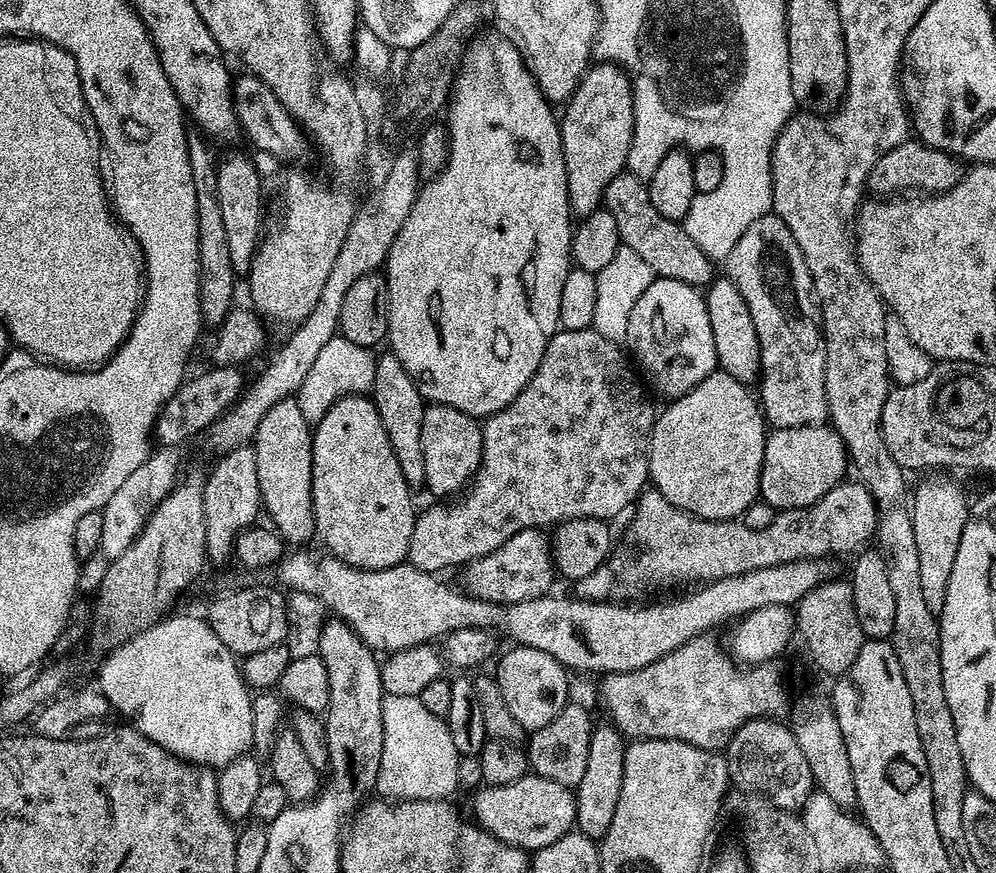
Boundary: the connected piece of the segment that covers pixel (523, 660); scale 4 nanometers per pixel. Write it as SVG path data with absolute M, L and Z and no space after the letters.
M523 646L509 647L509 652L504 657L499 657L500 665L494 670L494 677L501 687L502 697L510 708L510 713L521 723L529 733L534 733L539 728L544 728L562 709L568 705L568 676L563 664L560 664L550 654L542 650L525 648Z

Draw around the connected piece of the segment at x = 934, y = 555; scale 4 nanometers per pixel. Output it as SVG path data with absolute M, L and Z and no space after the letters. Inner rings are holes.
M924 480L916 488L916 493L910 496L910 511L912 513L912 521L914 522L914 542L918 542L918 563L920 570L920 584L922 586L922 595L926 601L926 606L930 606L930 610L937 614L942 610L942 606L946 602L946 589L950 586L950 573L954 571L954 557L958 555L958 542L962 542L962 530L968 521L968 513L970 511L969 497L964 497L964 492L952 480Z

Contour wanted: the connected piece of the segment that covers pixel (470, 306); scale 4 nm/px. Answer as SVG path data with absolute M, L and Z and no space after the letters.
M480 36L468 44L464 51L464 60L452 85L450 99L446 105L448 112L448 165L440 175L427 181L416 194L416 201L402 222L402 230L394 238L388 251L386 275L388 277L388 334L387 347L406 366L410 378L420 388L425 401L434 404L454 406L473 418L487 418L501 412L534 378L542 362L542 354L550 338L560 328L558 301L562 299L562 286L566 282L568 269L572 262L572 233L574 220L568 206L568 183L566 166L562 154L562 138L557 117L552 117L553 105L537 87L536 77L530 71L521 49L511 44L504 36Z

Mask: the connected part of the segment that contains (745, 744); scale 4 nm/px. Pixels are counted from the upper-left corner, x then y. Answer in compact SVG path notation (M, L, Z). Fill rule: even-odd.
M759 716L757 720L746 722L736 733L733 734L726 749L726 759L728 762L728 778L733 789L741 788L741 790L744 792L752 791L753 794L756 795L753 797L759 798L761 801L771 804L774 808L781 808L784 812L799 813L801 809L803 809L804 803L807 802L810 797L812 797L812 793L814 791L814 781L812 778L812 771L810 770L810 766L808 763L806 763L806 757L802 755L802 746L798 746L798 738L794 733L792 733L791 727L789 727L787 723L784 725L782 721L783 719L780 718Z

